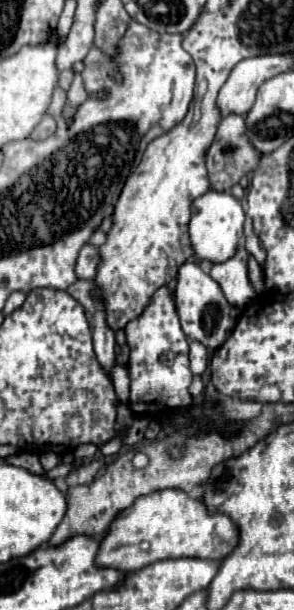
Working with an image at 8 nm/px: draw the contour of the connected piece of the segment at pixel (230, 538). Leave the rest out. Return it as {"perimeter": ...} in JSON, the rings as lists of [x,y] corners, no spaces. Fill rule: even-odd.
{"perimeter":[[[155,491],[141,495],[135,503],[109,523],[95,557],[99,567],[111,567],[119,573],[133,573],[163,559],[197,557],[209,561],[221,561],[237,545],[237,527],[223,513],[207,513],[201,499],[191,499],[185,491]]]}

